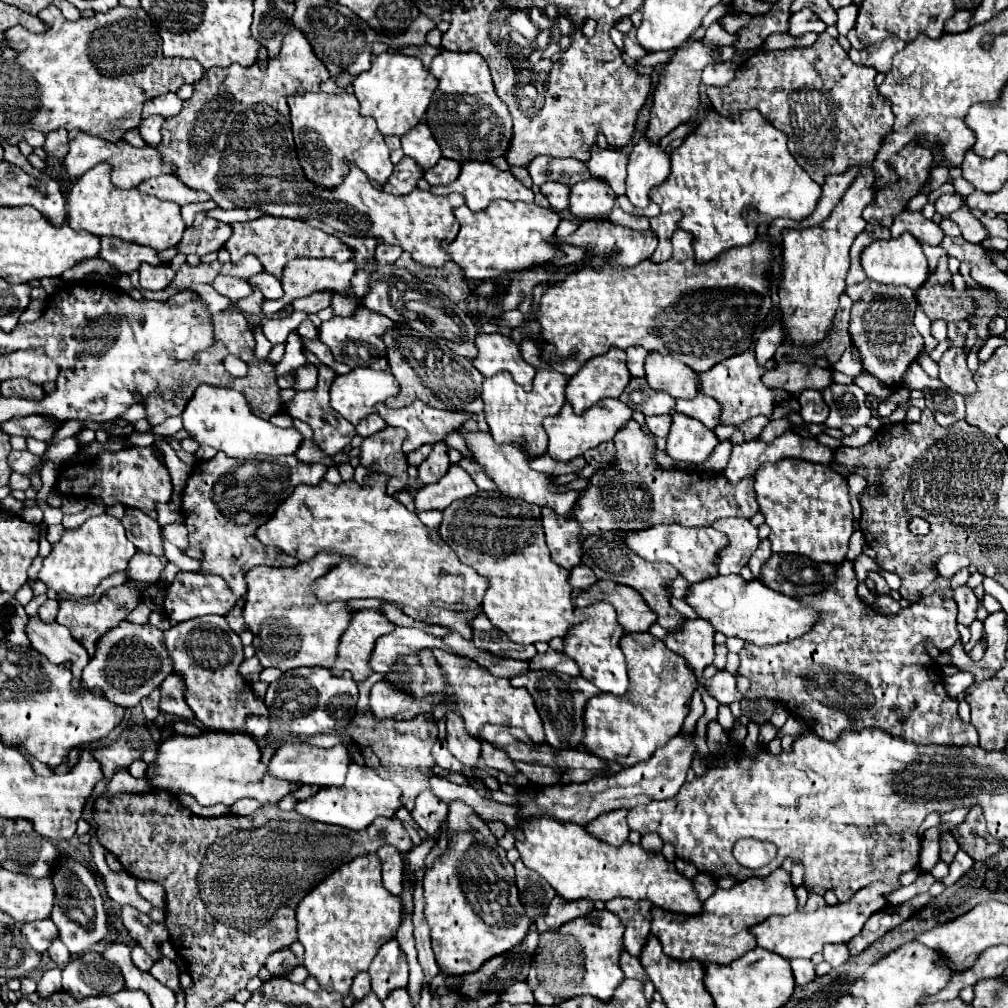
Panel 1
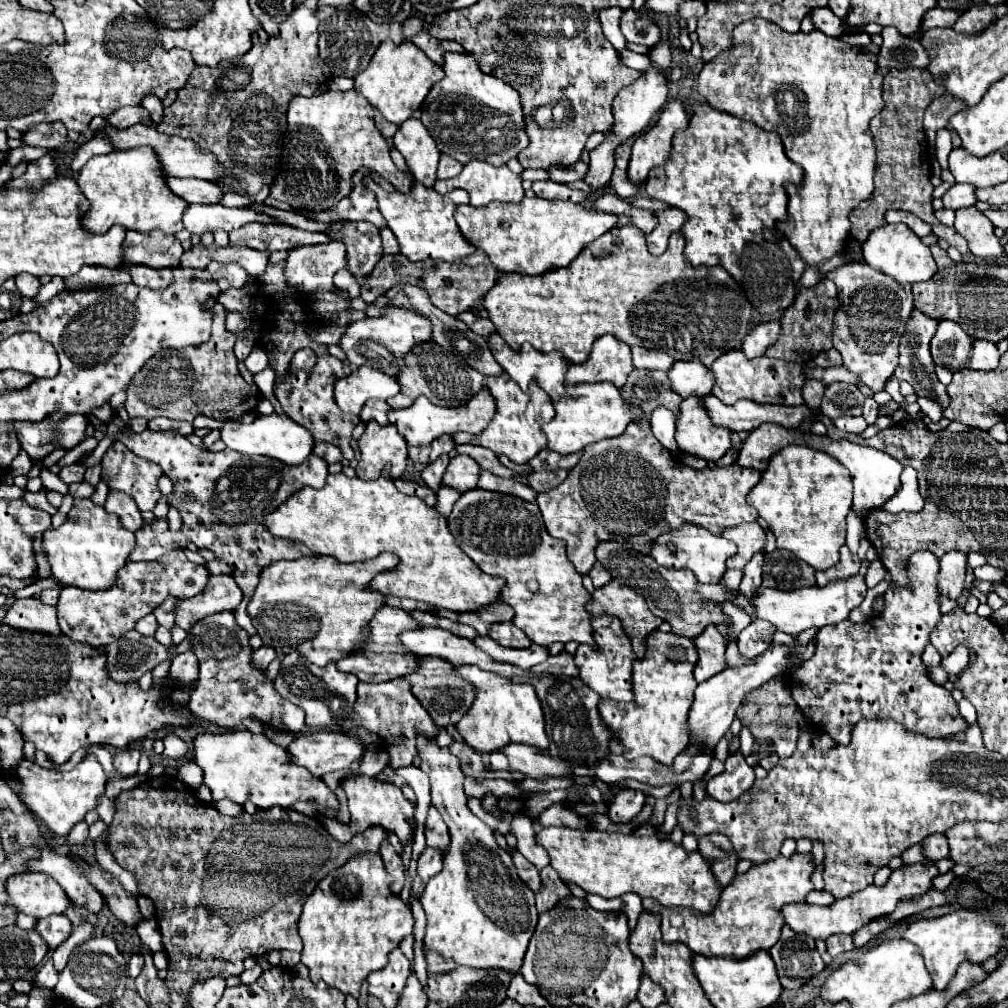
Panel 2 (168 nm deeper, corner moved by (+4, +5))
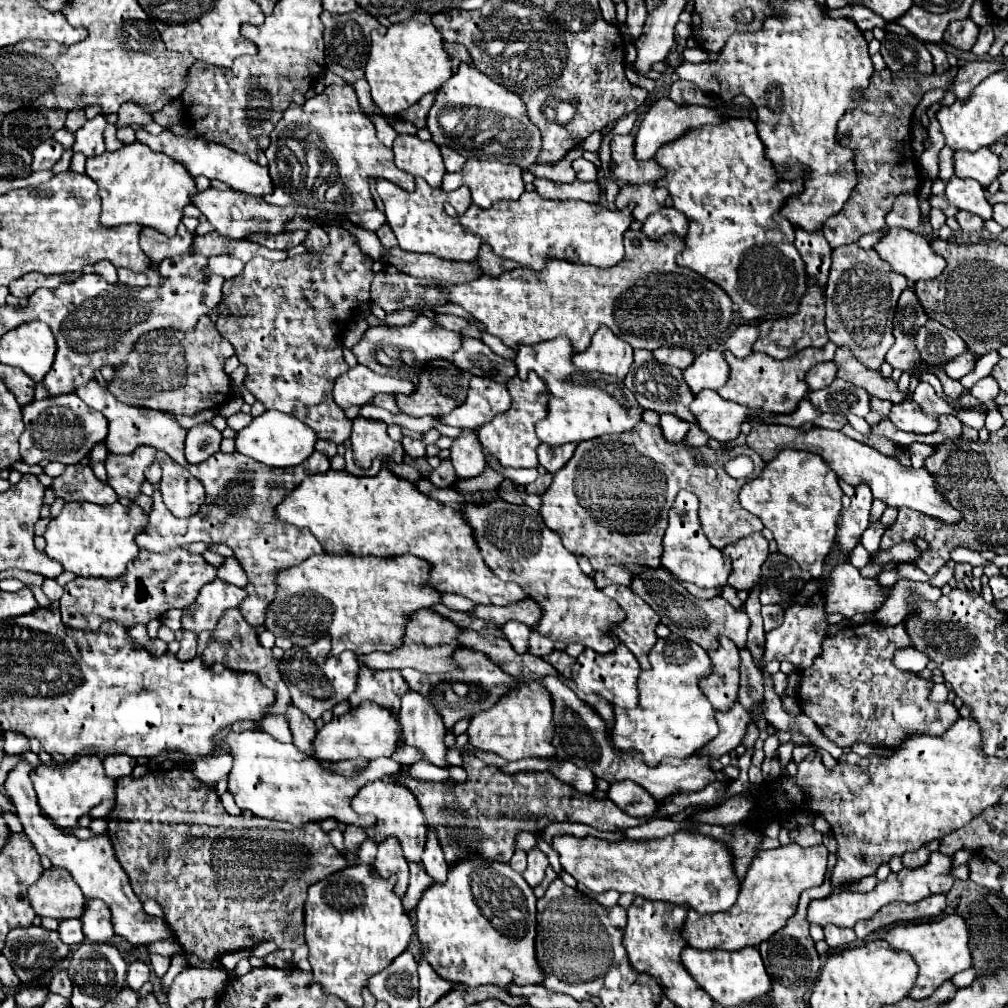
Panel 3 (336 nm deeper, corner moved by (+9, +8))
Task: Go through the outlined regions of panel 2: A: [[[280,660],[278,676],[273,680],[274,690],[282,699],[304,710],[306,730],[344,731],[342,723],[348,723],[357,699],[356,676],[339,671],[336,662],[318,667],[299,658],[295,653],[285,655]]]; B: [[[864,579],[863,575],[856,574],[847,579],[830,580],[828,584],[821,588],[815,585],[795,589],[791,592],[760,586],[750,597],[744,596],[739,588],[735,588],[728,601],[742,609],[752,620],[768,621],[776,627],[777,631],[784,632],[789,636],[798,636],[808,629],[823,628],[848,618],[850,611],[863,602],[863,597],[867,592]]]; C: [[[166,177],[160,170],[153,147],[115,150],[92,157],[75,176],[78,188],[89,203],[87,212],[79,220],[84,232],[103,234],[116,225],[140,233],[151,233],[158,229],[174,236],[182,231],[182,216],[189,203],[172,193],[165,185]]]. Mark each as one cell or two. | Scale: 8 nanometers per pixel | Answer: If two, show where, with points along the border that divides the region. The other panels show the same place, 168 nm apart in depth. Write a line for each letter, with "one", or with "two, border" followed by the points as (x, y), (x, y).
A: one
B: one
C: one

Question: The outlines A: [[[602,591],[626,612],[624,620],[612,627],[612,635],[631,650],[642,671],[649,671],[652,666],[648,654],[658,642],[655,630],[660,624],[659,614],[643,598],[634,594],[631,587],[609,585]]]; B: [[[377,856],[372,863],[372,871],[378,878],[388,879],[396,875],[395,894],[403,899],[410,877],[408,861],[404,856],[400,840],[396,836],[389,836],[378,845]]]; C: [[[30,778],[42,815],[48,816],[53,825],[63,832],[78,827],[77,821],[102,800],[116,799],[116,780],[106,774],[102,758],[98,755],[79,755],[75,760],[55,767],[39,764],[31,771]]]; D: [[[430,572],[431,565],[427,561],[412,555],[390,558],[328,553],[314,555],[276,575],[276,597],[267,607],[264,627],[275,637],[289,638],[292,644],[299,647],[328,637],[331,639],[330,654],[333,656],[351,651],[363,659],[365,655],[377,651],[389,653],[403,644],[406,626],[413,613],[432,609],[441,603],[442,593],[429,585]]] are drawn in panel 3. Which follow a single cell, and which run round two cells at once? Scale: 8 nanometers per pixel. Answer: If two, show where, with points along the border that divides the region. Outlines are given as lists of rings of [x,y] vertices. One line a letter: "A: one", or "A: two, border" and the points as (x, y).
A: one
B: one
C: one
D: one

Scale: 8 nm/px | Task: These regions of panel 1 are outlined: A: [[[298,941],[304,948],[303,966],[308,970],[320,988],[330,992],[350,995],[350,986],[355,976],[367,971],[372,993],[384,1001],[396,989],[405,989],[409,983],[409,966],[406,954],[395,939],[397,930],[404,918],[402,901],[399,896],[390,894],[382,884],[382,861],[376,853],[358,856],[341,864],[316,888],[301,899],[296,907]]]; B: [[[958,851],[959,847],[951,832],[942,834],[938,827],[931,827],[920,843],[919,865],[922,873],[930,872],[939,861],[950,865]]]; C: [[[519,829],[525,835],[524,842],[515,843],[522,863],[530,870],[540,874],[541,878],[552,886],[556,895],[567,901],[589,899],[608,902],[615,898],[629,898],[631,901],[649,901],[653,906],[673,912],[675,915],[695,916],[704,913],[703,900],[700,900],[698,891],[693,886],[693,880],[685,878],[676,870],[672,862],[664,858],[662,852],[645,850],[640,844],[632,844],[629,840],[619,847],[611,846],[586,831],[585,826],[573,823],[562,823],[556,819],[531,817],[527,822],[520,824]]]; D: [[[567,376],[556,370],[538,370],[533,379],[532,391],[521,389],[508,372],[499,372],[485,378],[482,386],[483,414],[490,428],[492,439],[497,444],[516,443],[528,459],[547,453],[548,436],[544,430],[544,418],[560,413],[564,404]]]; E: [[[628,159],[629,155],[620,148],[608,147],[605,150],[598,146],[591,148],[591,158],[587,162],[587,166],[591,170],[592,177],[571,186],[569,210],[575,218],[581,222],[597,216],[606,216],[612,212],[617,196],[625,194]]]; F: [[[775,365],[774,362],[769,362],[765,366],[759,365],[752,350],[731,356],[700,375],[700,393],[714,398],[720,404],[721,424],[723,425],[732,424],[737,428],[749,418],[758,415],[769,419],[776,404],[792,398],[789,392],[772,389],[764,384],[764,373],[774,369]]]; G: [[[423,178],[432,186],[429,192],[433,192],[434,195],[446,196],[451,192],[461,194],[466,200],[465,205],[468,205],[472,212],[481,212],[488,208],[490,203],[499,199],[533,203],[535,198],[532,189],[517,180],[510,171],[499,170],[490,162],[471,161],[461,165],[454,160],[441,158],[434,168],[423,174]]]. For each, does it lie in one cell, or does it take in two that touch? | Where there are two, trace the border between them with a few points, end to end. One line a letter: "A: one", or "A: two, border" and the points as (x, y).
A: two, border (394, 939), (384, 943), (379, 948), (371, 960), (367, 971)
B: two, border (942, 834), (939, 837), (938, 855), (940, 860)
C: one
D: one
E: two, border (592, 177), (604, 178), (616, 196)
F: one
G: two, border (461, 165), (456, 179), (446, 185), (437, 184), (432, 186)

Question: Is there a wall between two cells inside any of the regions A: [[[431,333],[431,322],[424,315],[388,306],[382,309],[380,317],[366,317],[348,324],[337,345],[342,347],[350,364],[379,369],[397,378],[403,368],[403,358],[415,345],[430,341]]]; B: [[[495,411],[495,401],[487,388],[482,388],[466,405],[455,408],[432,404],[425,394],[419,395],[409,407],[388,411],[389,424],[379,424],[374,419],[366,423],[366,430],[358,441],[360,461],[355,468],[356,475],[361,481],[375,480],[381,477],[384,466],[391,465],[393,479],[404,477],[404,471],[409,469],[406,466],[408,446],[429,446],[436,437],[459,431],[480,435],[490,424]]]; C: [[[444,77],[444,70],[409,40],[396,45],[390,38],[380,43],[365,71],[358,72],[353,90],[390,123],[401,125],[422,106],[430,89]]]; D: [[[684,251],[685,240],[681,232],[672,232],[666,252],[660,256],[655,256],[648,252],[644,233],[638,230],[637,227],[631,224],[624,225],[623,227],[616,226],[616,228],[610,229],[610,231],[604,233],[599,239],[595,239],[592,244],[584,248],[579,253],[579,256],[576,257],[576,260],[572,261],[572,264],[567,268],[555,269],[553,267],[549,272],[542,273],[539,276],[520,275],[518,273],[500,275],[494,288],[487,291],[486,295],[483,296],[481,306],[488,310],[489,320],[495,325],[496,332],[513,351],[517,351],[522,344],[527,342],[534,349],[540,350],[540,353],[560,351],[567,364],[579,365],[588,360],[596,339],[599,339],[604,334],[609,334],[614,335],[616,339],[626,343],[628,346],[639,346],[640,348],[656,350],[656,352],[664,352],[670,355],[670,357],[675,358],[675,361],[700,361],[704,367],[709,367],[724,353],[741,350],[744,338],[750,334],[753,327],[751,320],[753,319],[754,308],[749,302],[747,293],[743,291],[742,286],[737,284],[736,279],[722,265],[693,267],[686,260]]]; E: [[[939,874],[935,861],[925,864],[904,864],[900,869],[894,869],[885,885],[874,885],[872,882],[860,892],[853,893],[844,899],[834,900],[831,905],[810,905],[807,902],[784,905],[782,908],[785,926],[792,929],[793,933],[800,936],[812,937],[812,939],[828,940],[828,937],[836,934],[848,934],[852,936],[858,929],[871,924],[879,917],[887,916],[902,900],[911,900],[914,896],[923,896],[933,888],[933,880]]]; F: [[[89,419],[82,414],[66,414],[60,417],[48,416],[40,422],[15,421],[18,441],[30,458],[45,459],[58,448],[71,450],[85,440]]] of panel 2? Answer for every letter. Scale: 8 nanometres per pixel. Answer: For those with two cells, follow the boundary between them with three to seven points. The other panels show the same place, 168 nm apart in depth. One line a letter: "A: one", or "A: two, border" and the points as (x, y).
A: one
B: two, border (389, 424), (392, 424), (397, 429), (408, 445)
C: one
D: one
E: one
F: one

